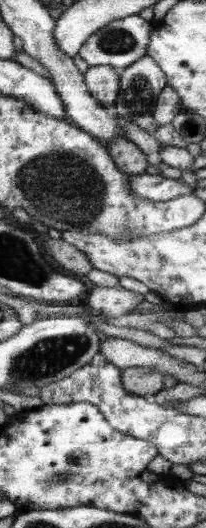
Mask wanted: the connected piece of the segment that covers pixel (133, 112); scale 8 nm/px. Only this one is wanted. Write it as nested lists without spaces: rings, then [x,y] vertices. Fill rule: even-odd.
[[[144,57],[139,62],[133,63],[130,67],[121,71],[121,86],[118,101],[114,105],[119,117],[135,121],[140,127],[143,127],[148,133],[156,135],[158,131],[158,122],[156,121],[154,111],[162,90],[169,85],[165,71],[160,64],[152,57]]]

